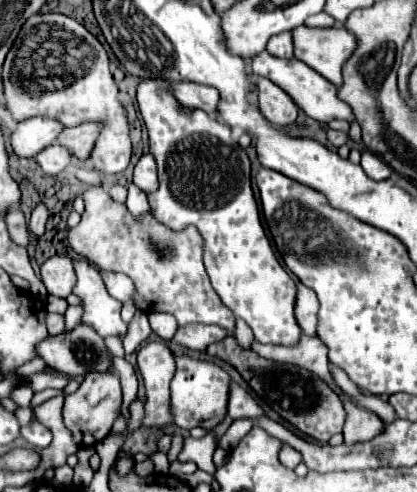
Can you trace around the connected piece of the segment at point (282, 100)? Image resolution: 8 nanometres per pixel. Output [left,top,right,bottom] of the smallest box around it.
[256,76,298,126]

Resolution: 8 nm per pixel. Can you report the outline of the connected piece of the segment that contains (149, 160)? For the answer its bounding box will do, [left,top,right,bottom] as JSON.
[134,154,158,192]

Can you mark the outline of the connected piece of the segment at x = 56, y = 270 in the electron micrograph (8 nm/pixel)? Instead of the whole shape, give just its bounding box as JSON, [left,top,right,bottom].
[40,256,74,298]

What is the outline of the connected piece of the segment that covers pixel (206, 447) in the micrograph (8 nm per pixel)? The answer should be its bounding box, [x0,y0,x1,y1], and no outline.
[178,432,216,476]

